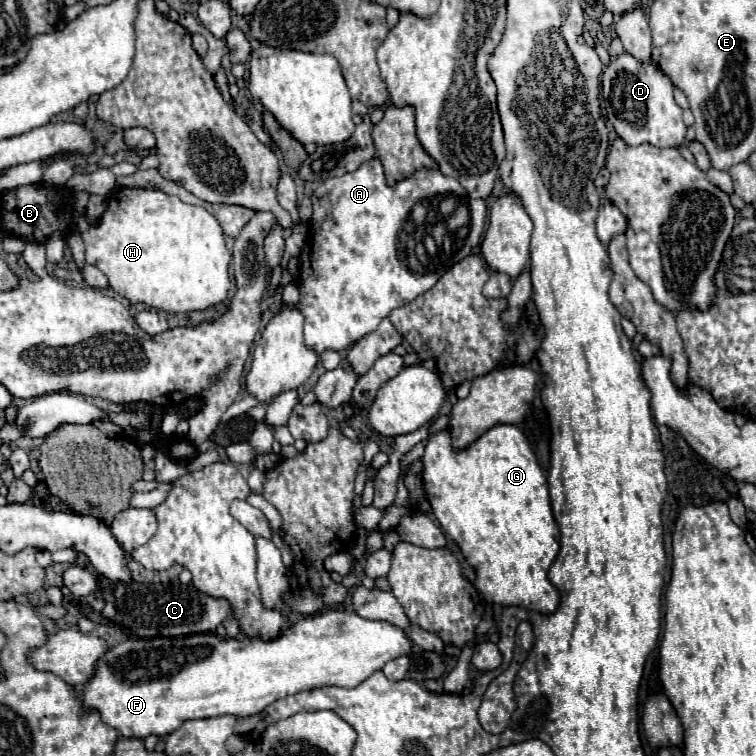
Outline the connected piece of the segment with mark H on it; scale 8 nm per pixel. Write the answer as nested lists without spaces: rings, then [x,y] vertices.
[[[118,188],[110,194],[100,220],[82,232],[82,238],[86,262],[104,272],[110,288],[130,302],[142,302],[166,312],[192,312],[220,304],[228,296],[230,254],[226,250],[222,228],[206,208],[184,204],[178,196],[168,196],[162,190]]]

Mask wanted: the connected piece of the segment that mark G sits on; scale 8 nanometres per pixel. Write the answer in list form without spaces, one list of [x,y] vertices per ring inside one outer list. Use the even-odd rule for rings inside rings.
[[[496,424],[464,450],[454,450],[450,436],[442,436],[442,430],[436,432],[434,436],[430,436],[430,440],[426,444],[426,454],[422,456],[422,464],[426,464],[426,474],[422,470],[422,480],[426,476],[424,492],[426,492],[426,498],[428,498],[430,506],[432,506],[432,512],[436,516],[436,520],[440,522],[442,530],[460,546],[466,562],[476,570],[474,586],[484,596],[487,603],[500,604],[500,602],[506,602],[502,606],[520,606],[520,608],[526,608],[526,610],[538,610],[538,612],[544,612],[544,614],[552,614],[558,608],[560,598],[558,598],[558,590],[548,580],[548,568],[552,566],[552,560],[556,560],[556,556],[560,552],[560,530],[558,530],[558,526],[554,522],[554,516],[552,516],[546,476],[544,476],[542,468],[538,466],[538,460],[536,460],[532,448],[530,448],[526,436],[520,432],[518,426],[519,424]]]

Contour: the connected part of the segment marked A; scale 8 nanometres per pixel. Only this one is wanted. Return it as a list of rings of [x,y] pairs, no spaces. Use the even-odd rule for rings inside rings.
[[[378,158],[364,162],[354,172],[324,180],[312,194],[312,206],[314,214],[300,254],[298,286],[300,310],[306,318],[304,342],[318,354],[328,348],[340,352],[352,346],[368,332],[374,332],[392,310],[428,292],[448,268],[474,250],[482,240],[488,218],[486,202],[470,198],[458,180],[444,176],[438,168],[420,168],[410,178],[388,186]]]

